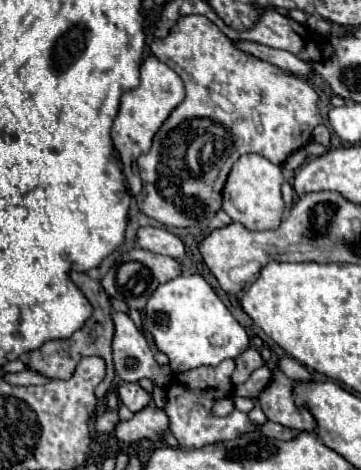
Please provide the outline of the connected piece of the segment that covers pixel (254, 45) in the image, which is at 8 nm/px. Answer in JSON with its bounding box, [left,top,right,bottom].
[233,40,313,78]

